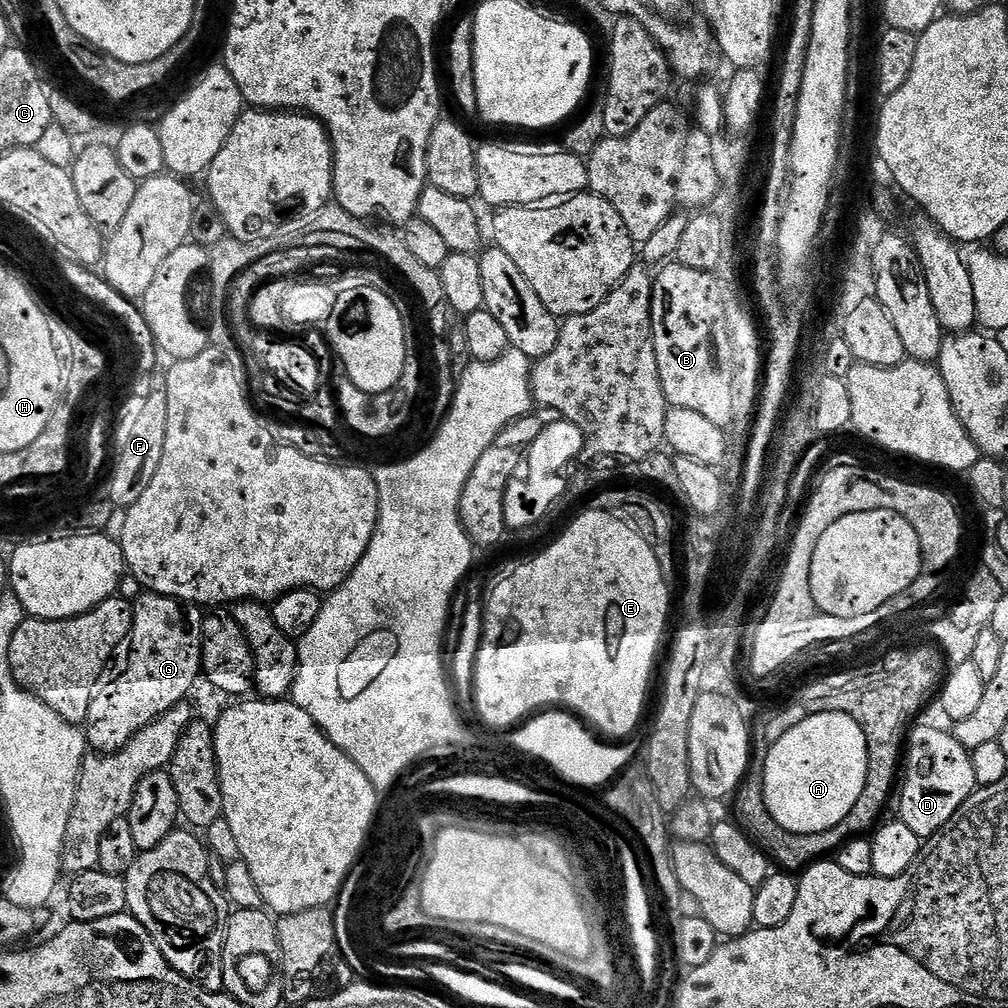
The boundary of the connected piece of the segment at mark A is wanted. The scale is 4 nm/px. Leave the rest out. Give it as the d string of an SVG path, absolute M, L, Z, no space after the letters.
M819 712L808 716L806 722L798 722L798 726L786 730L786 734L782 734L782 738L778 738L778 742L767 749L762 783L768 813L774 822L778 822L778 826L790 830L795 836L809 836L836 828L838 822L842 822L842 818L854 810L854 802L862 798L867 773L866 734L853 716L848 716L845 712Z

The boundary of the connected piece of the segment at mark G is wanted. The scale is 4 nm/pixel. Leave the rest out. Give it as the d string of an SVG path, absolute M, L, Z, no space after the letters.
M145 591L140 595L144 596L138 597L132 604L132 631L126 641L128 661L125 662L117 680L112 680L109 684L101 683L93 691L92 701L88 707L88 747L100 754L117 752L138 730L169 712L175 704L185 701L191 687L202 676L200 641L204 631L205 613L199 607L157 592Z

